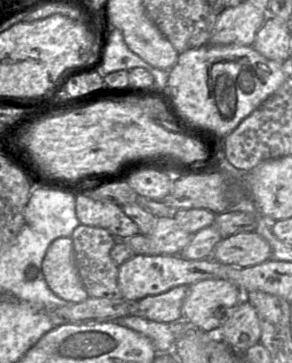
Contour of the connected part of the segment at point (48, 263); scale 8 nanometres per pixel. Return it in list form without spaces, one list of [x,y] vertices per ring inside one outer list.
[[[70,237],[57,238],[50,244],[41,269],[48,287],[61,299],[80,303],[89,298],[75,264]]]

